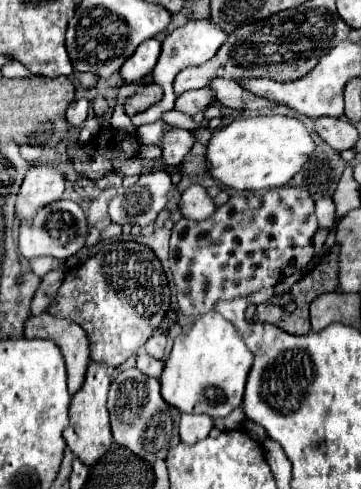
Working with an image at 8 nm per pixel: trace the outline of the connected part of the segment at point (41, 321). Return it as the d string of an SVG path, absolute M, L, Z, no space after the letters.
M48 311L40 315L30 315L24 323L24 337L38 337L38 339L50 339L54 341L64 359L66 359L66 371L68 371L68 391L74 395L86 375L86 367L90 363L90 351L88 351L88 337L84 329L68 319L56 317Z

